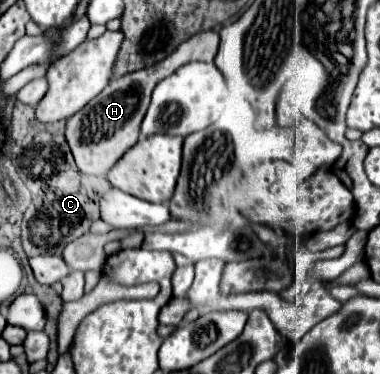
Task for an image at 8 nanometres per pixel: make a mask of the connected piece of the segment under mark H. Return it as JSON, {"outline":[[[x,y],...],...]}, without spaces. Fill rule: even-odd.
{"outline":[[[216,31],[198,33],[190,37],[188,41],[184,41],[174,53],[170,53],[170,57],[166,57],[158,65],[112,79],[108,87],[98,97],[94,97],[94,101],[90,101],[90,105],[86,105],[74,117],[68,119],[66,139],[68,139],[68,145],[72,149],[78,169],[82,169],[82,173],[106,175],[112,169],[112,165],[138,141],[140,123],[148,109],[152,89],[162,79],[166,79],[168,75],[172,75],[176,69],[180,69],[182,65],[190,61],[214,61],[218,43],[220,43],[220,35]]]}

